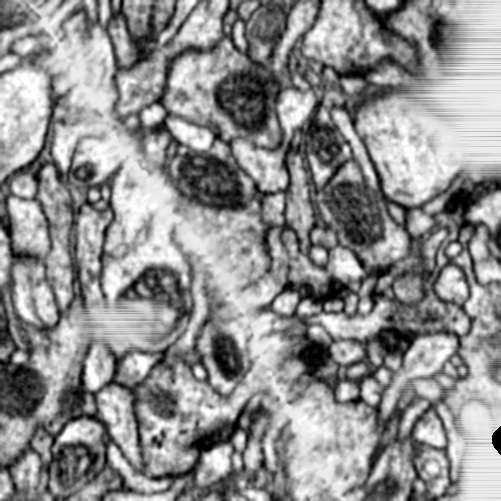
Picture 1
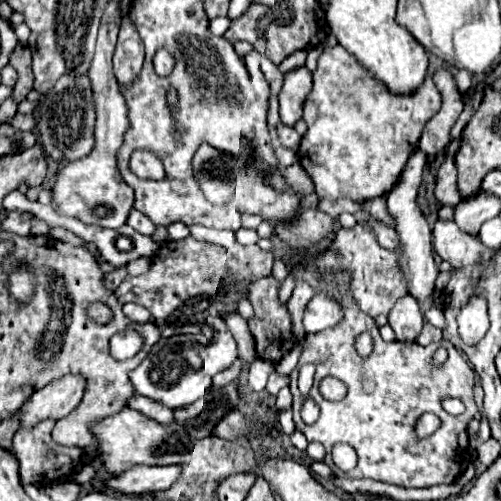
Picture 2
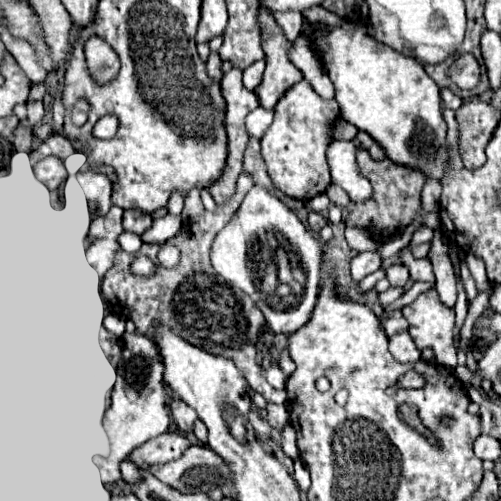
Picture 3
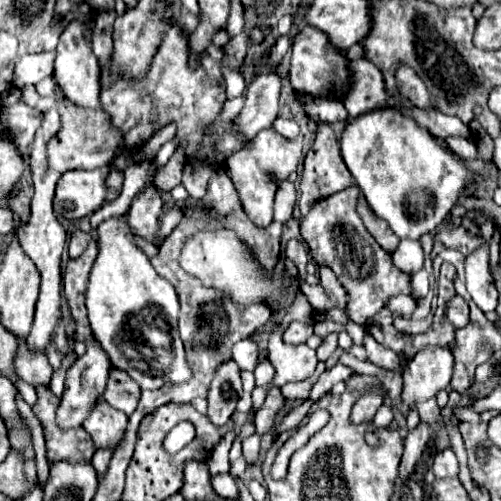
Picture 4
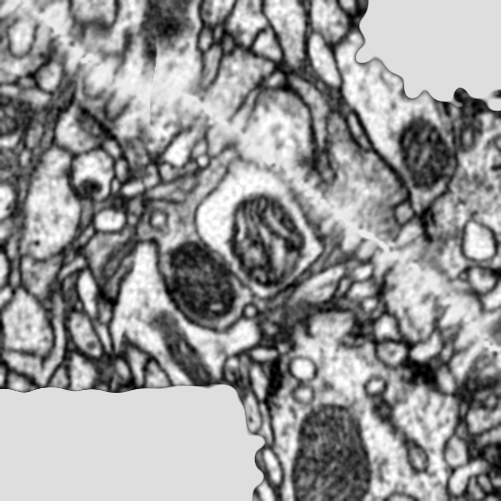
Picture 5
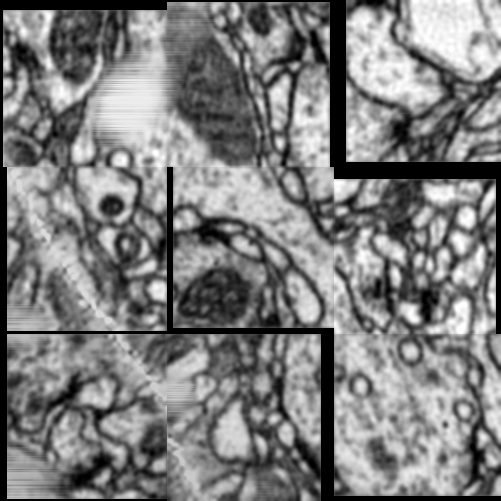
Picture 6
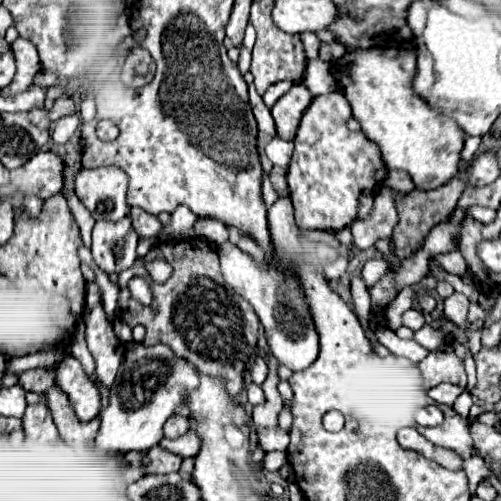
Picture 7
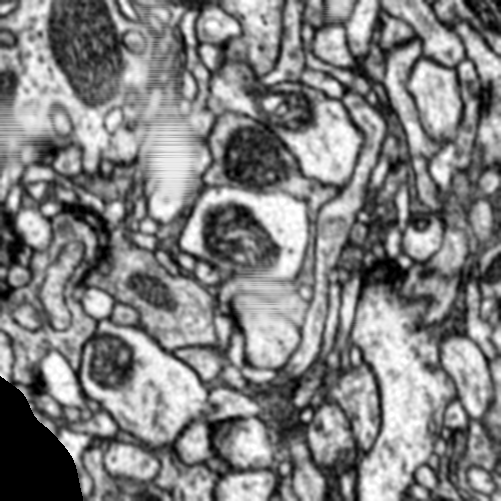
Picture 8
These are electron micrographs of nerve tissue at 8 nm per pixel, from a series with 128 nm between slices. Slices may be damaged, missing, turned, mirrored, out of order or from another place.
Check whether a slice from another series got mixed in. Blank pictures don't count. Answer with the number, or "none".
none

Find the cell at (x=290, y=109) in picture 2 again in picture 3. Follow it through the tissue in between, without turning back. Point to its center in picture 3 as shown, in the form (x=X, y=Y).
(x=280, y=75)

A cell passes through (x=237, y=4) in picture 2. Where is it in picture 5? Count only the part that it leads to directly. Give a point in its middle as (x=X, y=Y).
(x=212, y=56)

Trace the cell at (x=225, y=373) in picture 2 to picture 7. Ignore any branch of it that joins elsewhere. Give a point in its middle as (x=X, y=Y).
(x=188, y=446)

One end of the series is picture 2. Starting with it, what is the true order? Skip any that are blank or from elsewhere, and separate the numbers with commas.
2, 6, 7, 3, 5, 8, 4, 1

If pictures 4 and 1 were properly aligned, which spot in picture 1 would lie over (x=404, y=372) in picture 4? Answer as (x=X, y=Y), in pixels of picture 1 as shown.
(x=403, y=339)

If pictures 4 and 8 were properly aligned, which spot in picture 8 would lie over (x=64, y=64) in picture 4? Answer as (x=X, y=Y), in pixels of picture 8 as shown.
(x=470, y=351)

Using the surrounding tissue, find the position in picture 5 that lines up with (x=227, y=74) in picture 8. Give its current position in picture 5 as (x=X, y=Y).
(x=201, y=371)

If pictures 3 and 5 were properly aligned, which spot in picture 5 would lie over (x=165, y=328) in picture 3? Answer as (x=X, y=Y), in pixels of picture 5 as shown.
(x=144, y=288)

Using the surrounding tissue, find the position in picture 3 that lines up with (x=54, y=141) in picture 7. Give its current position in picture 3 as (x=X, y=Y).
(x=31, y=149)

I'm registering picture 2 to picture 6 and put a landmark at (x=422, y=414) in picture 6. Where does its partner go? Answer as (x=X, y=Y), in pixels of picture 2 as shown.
(x=417, y=413)

